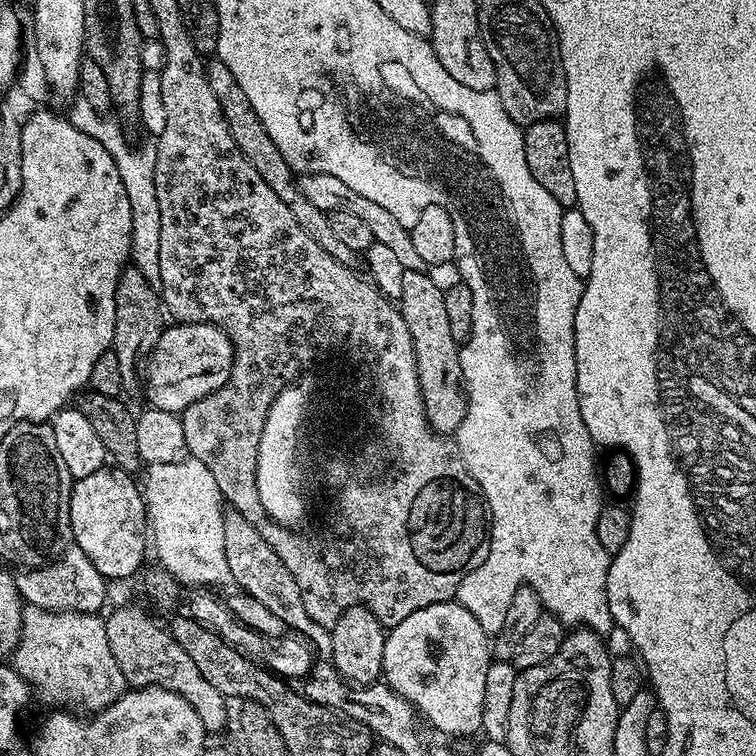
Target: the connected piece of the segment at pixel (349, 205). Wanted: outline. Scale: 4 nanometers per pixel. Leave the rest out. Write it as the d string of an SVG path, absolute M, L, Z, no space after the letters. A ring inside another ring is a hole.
M304 174L299 177L298 183L302 194L306 194L306 198L312 205L318 206L318 210L322 210L326 214L345 212L346 215L353 216L372 235L371 239L375 243L386 246L396 255L398 262L402 262L405 272L425 271L426 265L422 262L421 256L414 251L414 242L409 228L402 226L402 222L398 222L398 218L394 218L394 214L390 214L382 206L378 206L378 202L350 190L350 186L346 186L346 182L334 178L334 174Z

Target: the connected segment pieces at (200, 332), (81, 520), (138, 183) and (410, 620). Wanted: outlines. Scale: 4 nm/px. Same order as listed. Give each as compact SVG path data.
M176 322L165 327L164 331L160 333L154 350L148 355L146 371L142 376L142 384L146 392L148 388L147 403L158 410L181 414L191 403L214 394L223 384L228 383L235 357L236 351L232 348L232 340L216 324L182 324Z
M105 466L94 470L94 474L90 474L86 478L75 481L72 485L72 493L70 494L70 526L72 527L72 538L75 547L82 550L82 554L86 554L86 558L90 558L90 562L94 562L94 570L98 570L98 574L104 576L105 581L113 582L112 580L124 580L127 576L132 576L141 571L144 560L144 544L146 548L146 513L144 511L144 493L141 485L132 481L133 477L125 472L122 468L115 466Z
M79 98L73 100L72 109L66 112L66 118L78 130L82 130L82 134L90 134L90 138L97 140L110 153L110 158L114 158L114 166L118 166L118 175L122 178L122 186L126 190L126 199L130 202L131 267L137 268L142 274L142 278L146 278L146 282L150 282L154 286L159 285L158 253L160 253L162 235L162 213L158 210L158 190L154 190L156 153L152 150L140 153L128 141L128 136L124 133L123 128L125 125L115 115L112 117L112 114L94 110L94 106L90 106L90 102L85 100Z
M455 599L446 602L438 602L434 606L426 606L422 610L414 610L408 618L390 628L384 638L384 671L382 673L383 683L387 684L398 695L409 701L417 713L423 714L428 718L440 732L445 732L448 736L468 736L471 732L479 733L482 729L482 698L486 698L486 670L490 663L490 638L484 632L482 626L478 626L478 618L470 614L466 606L457 604Z

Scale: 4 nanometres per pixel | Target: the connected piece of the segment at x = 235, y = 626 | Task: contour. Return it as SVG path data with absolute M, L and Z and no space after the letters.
M192 586L185 589L179 599L176 601L175 613L177 616L186 618L196 623L197 627L210 630L211 633L217 634L222 642L242 654L248 660L254 662L275 673L284 680L305 679L312 669L314 663L314 654L311 647L299 637L287 634L280 638L268 638L248 625L244 625L236 618L229 608L227 601L222 597L216 596L209 587Z

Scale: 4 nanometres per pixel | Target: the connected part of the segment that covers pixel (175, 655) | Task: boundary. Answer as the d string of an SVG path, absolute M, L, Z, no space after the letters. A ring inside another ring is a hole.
M116 608L107 613L104 625L110 650L129 685L137 688L155 686L181 695L194 708L209 733L214 734L227 722L229 701L210 686L208 678L194 666L190 654L178 646L171 631L164 629L163 632L140 608Z

